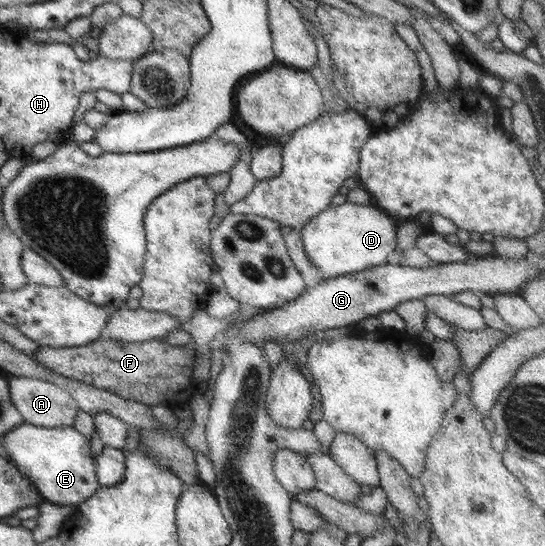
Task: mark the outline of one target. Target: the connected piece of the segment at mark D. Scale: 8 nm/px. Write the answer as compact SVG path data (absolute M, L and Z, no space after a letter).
M345 203L337 207L327 207L319 216L315 216L307 226L301 229L305 251L312 264L322 273L325 280L337 276L349 275L375 266L389 263L388 257L396 251L399 224L377 206Z

